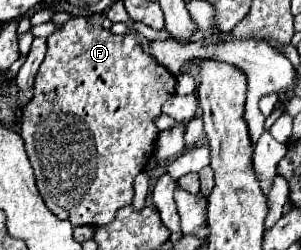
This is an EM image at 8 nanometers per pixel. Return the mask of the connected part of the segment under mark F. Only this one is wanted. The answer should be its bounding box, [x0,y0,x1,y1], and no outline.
[20,17,176,227]

